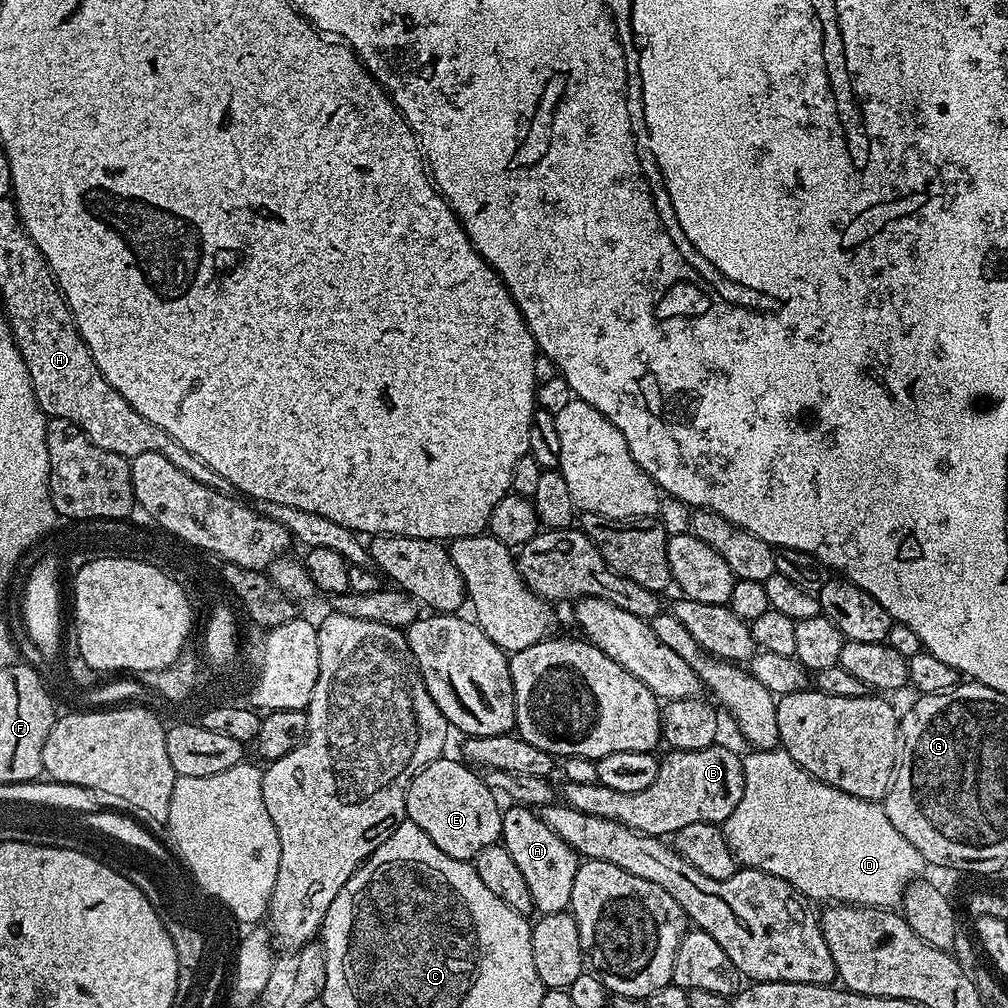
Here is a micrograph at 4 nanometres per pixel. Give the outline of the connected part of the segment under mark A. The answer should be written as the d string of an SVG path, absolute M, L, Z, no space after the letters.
M517 803L508 807L503 809L500 840L504 848L510 850L510 858L514 858L519 872L526 877L533 909L546 916L569 911L574 894L574 874L578 874L582 857L562 838L558 838L558 834L554 834L550 826L546 826L539 811Z

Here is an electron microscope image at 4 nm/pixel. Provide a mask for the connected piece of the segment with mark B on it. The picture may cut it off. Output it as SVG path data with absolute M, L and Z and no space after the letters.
M717 742L702 750L669 751L669 756L660 760L658 778L654 778L654 782L650 782L646 790L610 790L610 786L602 786L595 779L589 778L566 785L564 792L562 788L563 799L574 810L582 810L582 814L598 814L602 818L622 822L622 826L630 826L630 830L645 832L648 836L668 838L682 830L682 826L690 826L694 822L723 825L724 821L730 818L730 814L734 814L734 806L742 802L744 762L741 753L736 753L732 748L723 748L722 744Z

